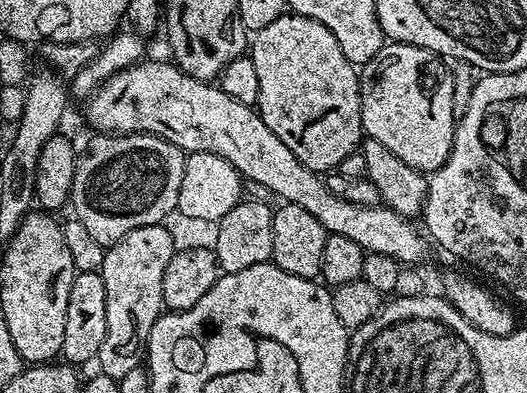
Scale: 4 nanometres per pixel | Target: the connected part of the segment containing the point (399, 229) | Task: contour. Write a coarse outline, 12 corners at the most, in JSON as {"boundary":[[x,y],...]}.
{"boundary":[[171,60],[87,98],[97,134],[209,152],[327,233],[408,267],[425,234],[339,197],[253,106]]}

